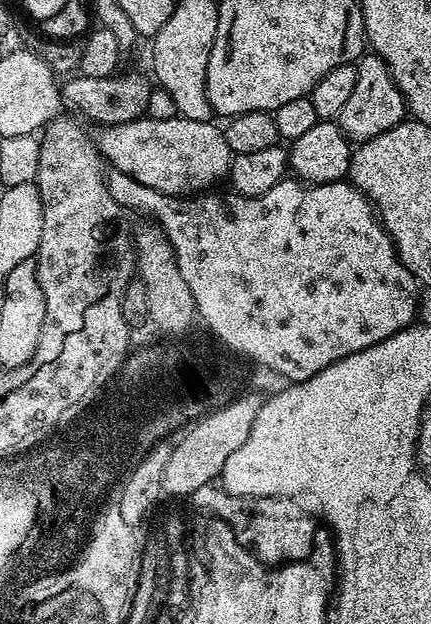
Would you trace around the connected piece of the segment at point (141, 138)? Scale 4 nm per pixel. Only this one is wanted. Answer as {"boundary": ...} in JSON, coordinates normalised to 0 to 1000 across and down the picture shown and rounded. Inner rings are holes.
{"boundary":[[[408,183],[401,189],[353,192],[325,189],[288,199],[260,199],[227,207],[225,229],[230,248],[258,269],[281,272],[281,279],[299,279],[299,285],[318,285],[336,298],[394,314],[441,314],[487,303],[497,288],[508,288],[536,274],[541,245],[531,228],[517,218],[517,205],[499,196],[448,196],[439,189]]]}

